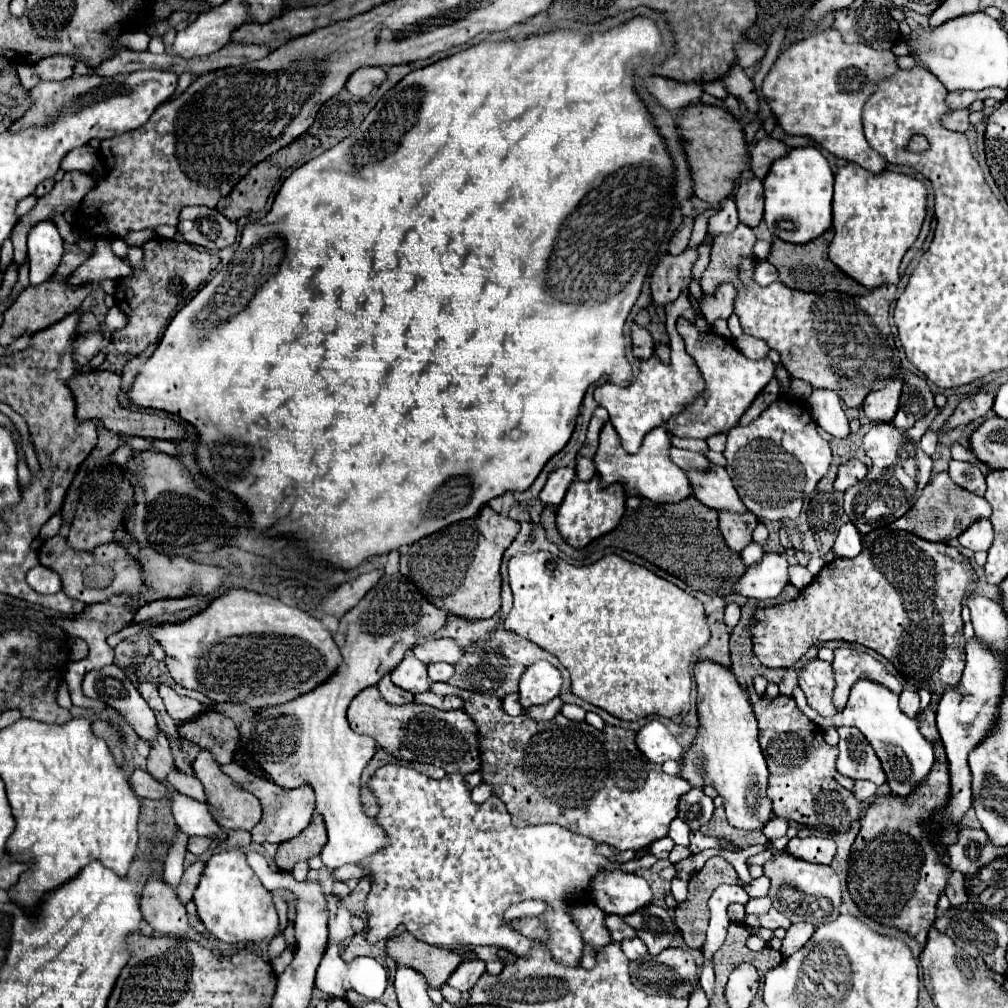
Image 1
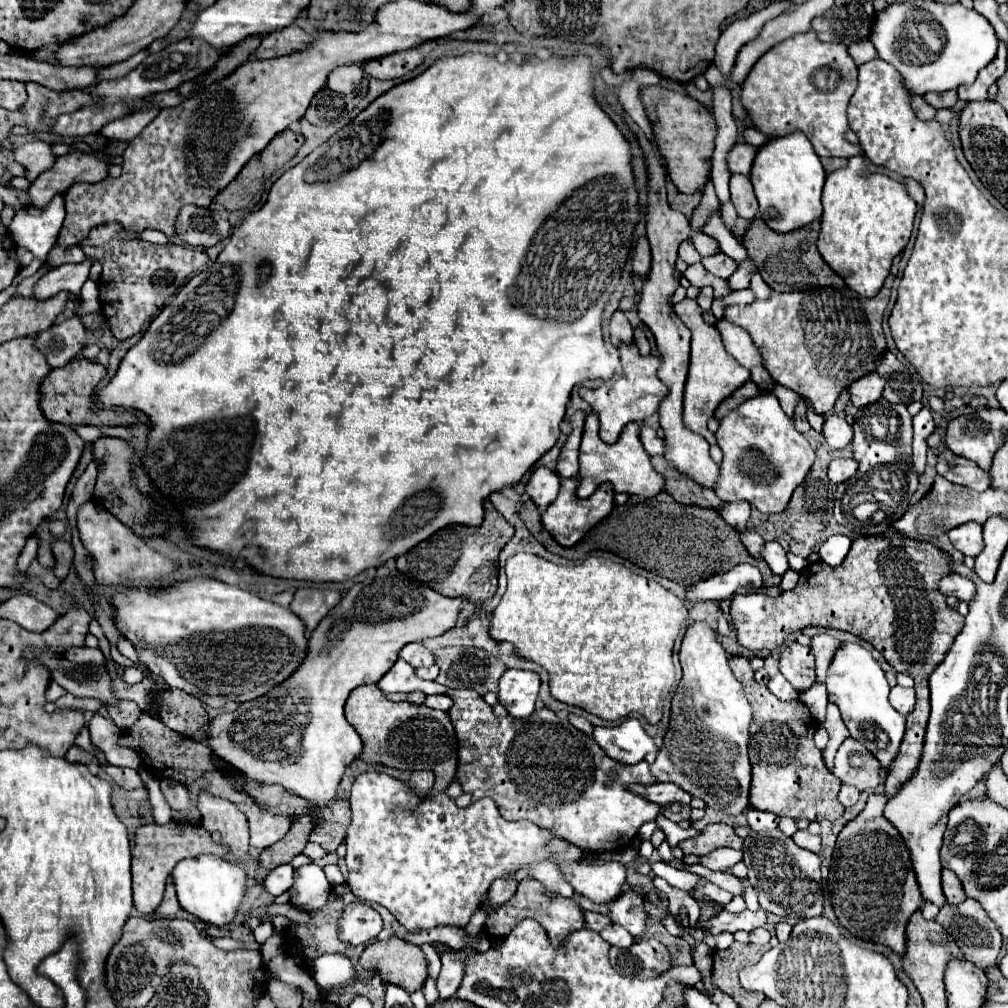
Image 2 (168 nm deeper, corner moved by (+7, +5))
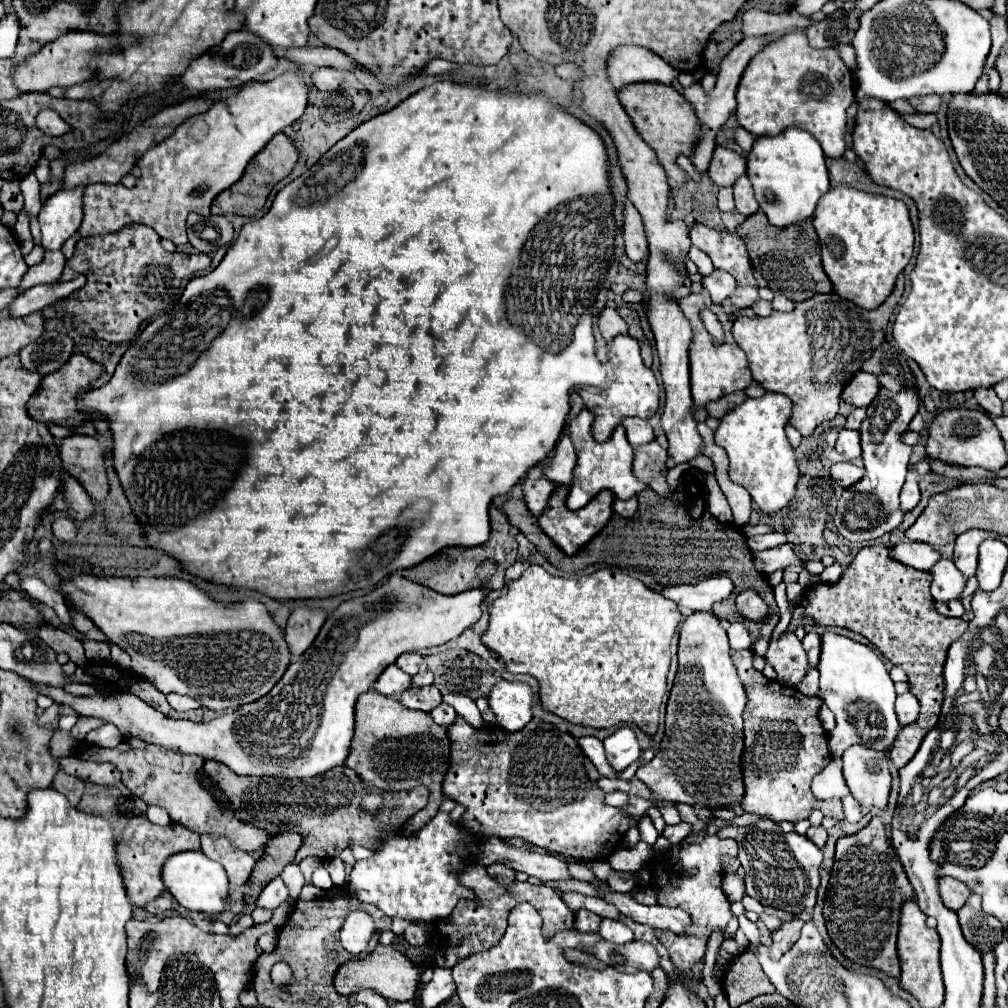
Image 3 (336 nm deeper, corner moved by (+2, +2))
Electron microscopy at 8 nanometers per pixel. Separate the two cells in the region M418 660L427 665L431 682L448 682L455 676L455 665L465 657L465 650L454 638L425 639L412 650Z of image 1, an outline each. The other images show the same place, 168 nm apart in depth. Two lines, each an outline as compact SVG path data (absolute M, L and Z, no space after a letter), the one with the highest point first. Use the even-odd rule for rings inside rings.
M454 638L425 639L415 644L412 652L425 665L437 662L456 665L465 657L465 650Z
M443 662L431 663L427 665L427 671L431 682L448 682L455 676L455 665Z

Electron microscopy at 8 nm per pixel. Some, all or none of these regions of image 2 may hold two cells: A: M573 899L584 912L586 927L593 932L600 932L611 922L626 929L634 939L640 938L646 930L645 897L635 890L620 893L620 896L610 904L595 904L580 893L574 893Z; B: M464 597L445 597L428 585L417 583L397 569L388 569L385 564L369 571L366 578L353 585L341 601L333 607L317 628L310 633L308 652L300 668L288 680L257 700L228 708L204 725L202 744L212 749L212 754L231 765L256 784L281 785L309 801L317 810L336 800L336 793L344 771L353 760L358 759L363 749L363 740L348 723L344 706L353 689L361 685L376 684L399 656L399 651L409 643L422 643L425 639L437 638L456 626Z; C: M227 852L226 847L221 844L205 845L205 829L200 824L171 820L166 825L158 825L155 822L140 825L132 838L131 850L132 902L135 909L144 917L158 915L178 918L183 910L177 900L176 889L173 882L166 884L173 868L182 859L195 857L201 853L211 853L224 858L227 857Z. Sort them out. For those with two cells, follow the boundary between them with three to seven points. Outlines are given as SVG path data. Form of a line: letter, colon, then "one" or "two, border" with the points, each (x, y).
A: two, border (584, 912), (586, 910), (598, 911), (605, 914), (612, 921)
B: one
C: two, border (166, 884), (163, 896), (155, 909), (156, 914)

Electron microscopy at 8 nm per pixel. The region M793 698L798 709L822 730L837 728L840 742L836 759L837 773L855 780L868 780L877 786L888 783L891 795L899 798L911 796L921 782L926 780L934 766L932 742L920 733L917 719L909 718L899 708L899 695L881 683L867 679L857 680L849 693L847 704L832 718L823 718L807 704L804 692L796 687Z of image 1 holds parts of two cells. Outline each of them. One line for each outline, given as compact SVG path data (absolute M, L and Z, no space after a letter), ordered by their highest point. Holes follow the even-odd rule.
M867 679L857 680L855 685L852 685L847 704L832 718L823 718L810 708L800 687L796 687L793 698L798 709L822 730L829 727L856 727L860 730L880 760L891 795L902 799L911 796L912 791L921 786L921 782L930 774L935 761L932 742L927 741L920 733L917 719L902 713L899 708L899 695L895 695L881 683L870 682Z
M838 727L840 742L837 773L855 780L868 780L877 786L886 783L886 774L868 739L856 727Z

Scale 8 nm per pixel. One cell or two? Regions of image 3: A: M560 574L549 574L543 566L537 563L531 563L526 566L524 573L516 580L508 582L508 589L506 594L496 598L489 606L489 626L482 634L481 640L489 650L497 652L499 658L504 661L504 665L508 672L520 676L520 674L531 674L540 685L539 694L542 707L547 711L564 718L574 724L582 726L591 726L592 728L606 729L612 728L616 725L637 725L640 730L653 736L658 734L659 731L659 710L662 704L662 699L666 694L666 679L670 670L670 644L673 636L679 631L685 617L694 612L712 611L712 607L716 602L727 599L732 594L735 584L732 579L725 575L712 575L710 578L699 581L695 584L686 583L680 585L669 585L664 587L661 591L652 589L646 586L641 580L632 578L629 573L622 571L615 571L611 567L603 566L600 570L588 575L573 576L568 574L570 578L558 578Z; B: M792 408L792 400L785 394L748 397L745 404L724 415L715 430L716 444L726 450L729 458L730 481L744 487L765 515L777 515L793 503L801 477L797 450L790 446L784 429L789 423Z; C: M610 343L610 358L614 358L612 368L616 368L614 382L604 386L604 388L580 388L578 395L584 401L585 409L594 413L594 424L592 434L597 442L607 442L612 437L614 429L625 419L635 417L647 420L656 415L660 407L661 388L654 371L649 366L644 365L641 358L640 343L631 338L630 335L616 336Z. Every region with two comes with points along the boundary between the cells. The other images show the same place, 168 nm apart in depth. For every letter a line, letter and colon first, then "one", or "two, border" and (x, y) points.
A: two, border (660, 593), (671, 599), (685, 616)
B: one
C: one

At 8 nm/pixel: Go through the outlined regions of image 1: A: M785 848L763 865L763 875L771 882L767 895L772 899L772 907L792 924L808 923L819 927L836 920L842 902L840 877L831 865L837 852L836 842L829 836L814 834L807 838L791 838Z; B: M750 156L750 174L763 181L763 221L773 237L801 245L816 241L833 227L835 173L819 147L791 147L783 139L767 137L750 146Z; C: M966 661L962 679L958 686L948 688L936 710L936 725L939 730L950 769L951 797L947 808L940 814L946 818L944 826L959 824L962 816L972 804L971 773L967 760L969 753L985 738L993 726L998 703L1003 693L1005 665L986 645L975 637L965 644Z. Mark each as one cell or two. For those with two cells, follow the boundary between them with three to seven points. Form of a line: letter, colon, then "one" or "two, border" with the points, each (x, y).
A: two, border (784, 851), (794, 857), (812, 863), (830, 865)
B: two, border (792, 147), (770, 166), (763, 181)
C: one

